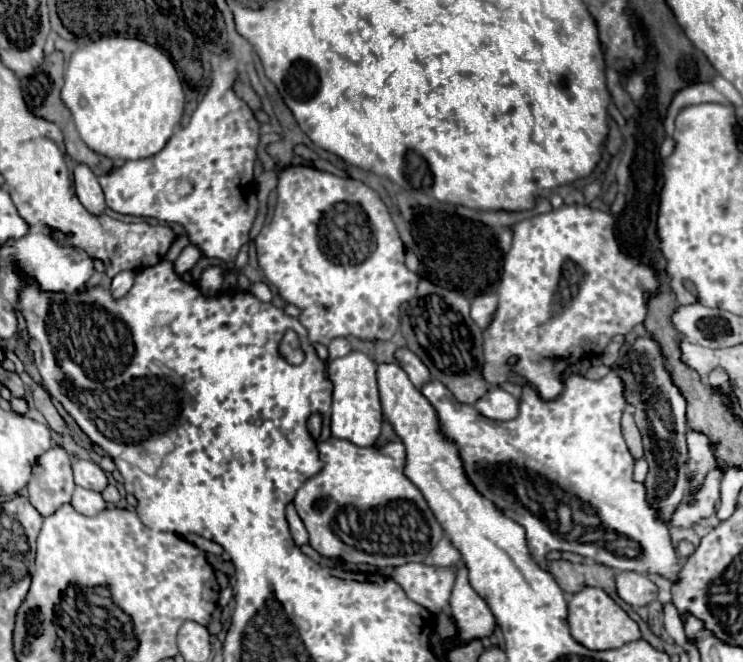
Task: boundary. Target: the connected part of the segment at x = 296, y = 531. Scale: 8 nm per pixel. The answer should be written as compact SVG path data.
M289 504L289 506L287 506L287 522L289 522L291 536L293 536L295 544L297 544L297 546L305 546L305 544L309 544L307 530L305 530L305 526L303 526L301 518L297 516L297 512L295 512L295 506L293 506L293 504Z

